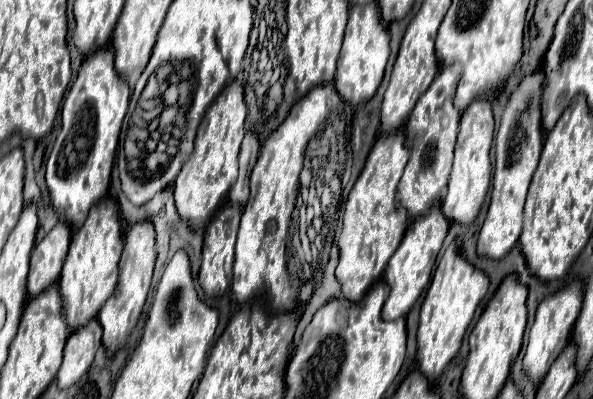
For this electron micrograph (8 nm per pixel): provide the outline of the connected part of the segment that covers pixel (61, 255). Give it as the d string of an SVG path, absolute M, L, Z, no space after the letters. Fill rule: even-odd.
M58 222L42 242L32 250L30 274L28 274L28 296L34 298L44 292L48 286L56 284L60 270L70 246L70 228L64 222Z

